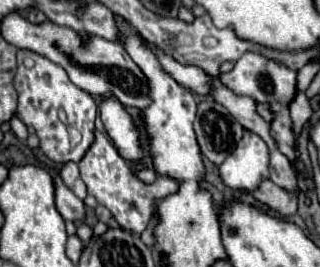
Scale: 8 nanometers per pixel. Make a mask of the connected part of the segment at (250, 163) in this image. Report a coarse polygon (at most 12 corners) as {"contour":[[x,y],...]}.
{"contour":[[246,132],[220,166],[232,190],[256,190],[268,178],[268,148]]}

